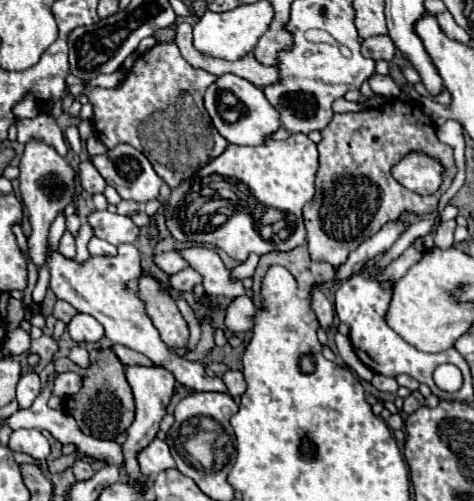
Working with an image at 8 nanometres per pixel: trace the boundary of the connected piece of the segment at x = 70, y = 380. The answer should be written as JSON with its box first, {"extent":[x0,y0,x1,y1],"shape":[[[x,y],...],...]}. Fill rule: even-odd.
{"extent":[52,373,82,399],"shape":[[[60,373],[60,375],[56,375],[52,393],[58,395],[60,399],[68,399],[70,395],[78,393],[80,385],[82,385],[82,379],[78,377],[78,373]]]}

